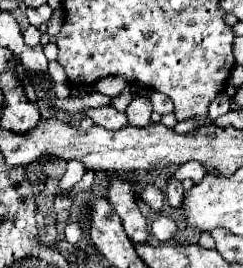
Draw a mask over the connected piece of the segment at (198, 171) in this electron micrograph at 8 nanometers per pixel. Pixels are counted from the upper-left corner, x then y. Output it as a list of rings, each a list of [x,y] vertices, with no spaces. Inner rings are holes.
[[[186,162],[178,167],[172,178],[175,177],[179,181],[190,178],[198,184],[205,174],[206,170],[202,168],[202,164],[198,164],[198,162]]]

